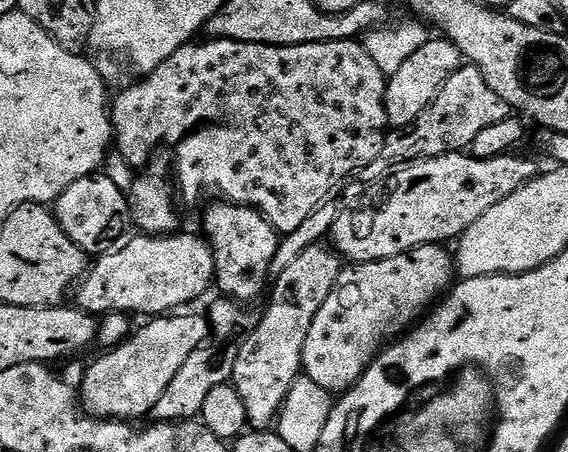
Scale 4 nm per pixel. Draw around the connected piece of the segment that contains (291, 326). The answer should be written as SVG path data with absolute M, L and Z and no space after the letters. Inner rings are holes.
M322 243L309 246L305 254L300 254L290 266L285 266L281 274L274 277L275 289L271 292L272 304L268 306L267 313L258 317L255 329L246 333L239 344L239 353L235 369L231 375L233 385L241 401L245 404L245 414L248 425L255 430L267 430L278 421L279 411L287 400L289 390L296 380L300 379L303 372L303 351L305 350L305 338L309 338L309 330L313 326L313 318L317 318L317 310L325 306L325 298L333 290L341 271L341 260L330 247Z

